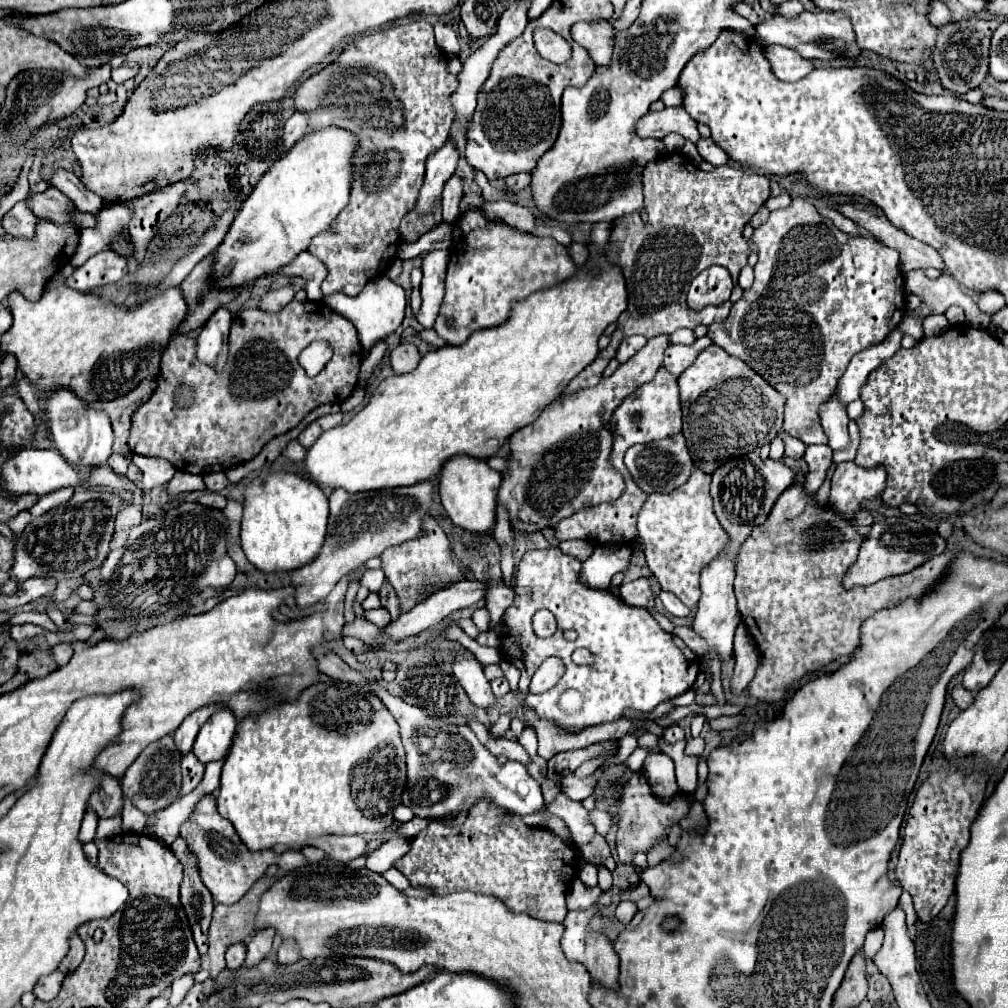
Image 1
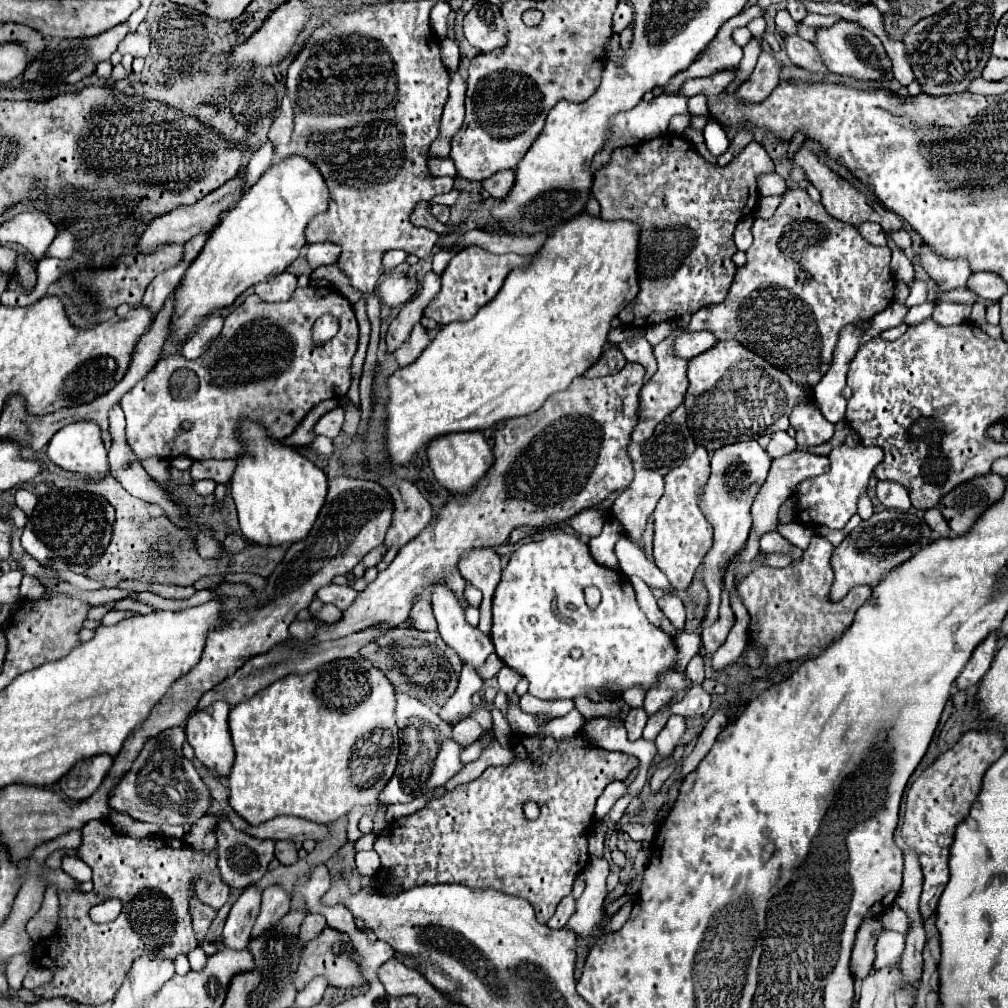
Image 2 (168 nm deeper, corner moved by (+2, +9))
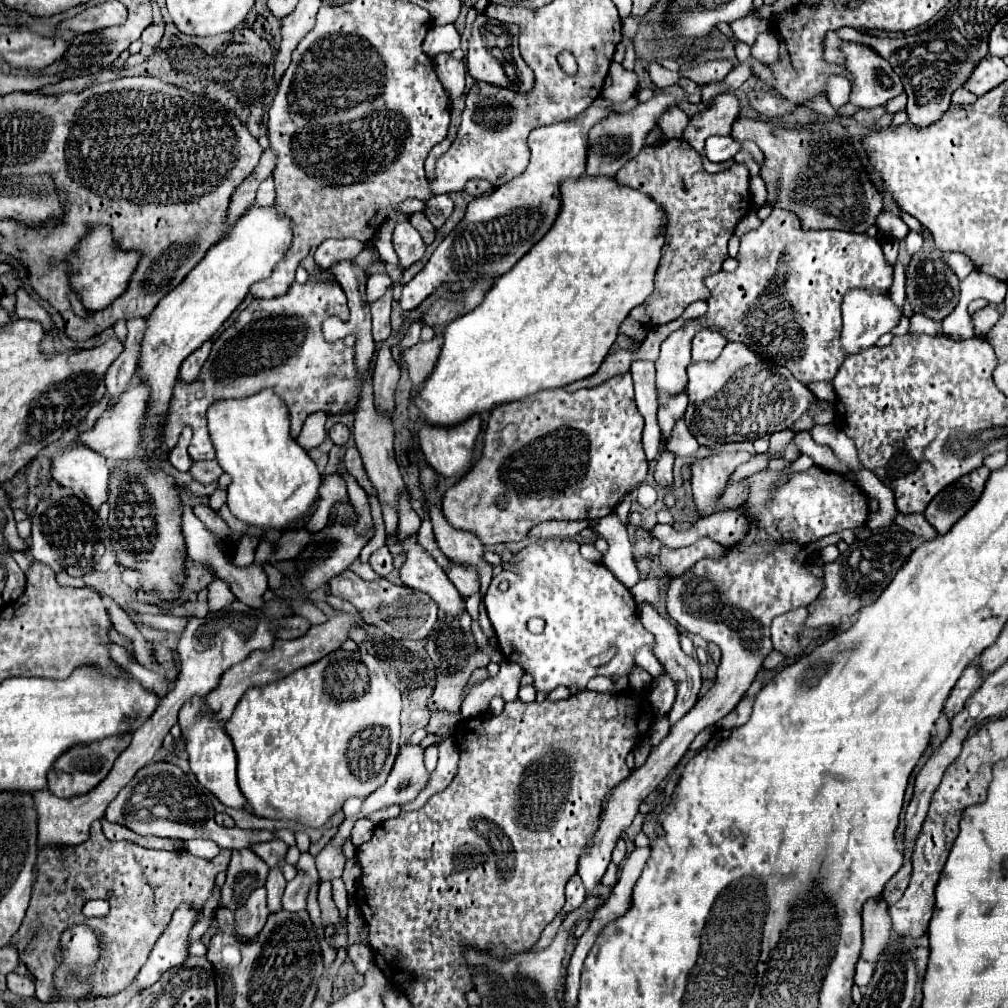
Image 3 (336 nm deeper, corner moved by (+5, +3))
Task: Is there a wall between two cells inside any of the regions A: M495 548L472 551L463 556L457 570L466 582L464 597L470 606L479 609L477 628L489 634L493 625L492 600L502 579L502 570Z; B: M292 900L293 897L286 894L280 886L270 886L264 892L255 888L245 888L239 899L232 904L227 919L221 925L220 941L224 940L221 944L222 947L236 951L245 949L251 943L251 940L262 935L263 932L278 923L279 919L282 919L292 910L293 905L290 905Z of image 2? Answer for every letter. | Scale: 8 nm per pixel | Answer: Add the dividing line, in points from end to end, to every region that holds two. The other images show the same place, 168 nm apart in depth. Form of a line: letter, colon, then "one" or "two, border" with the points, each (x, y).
A: two, border (466, 583), (469, 581), (482, 594), (479, 608)
B: two, border (262, 892), (259, 909), (250, 932), (251, 939)

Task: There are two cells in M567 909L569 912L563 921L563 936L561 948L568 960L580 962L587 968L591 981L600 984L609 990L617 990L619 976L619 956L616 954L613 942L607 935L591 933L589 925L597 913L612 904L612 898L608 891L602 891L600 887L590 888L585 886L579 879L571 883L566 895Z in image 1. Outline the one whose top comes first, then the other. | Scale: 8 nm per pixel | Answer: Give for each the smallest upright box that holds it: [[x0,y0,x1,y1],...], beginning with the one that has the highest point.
[[566,879,602,911],[561,891,619,990]]

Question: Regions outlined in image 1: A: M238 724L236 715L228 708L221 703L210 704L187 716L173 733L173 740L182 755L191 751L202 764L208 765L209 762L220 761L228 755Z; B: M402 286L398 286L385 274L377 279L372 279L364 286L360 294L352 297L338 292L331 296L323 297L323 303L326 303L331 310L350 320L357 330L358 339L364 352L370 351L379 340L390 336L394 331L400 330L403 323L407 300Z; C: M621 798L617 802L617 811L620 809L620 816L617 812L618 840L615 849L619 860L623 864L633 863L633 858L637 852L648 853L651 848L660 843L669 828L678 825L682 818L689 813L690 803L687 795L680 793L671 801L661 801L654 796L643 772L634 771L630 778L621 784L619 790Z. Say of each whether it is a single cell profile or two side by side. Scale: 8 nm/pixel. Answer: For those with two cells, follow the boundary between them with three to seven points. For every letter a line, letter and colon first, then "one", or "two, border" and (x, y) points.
A: two, border (222, 706), (199, 728), (191, 750)
B: one
C: one

